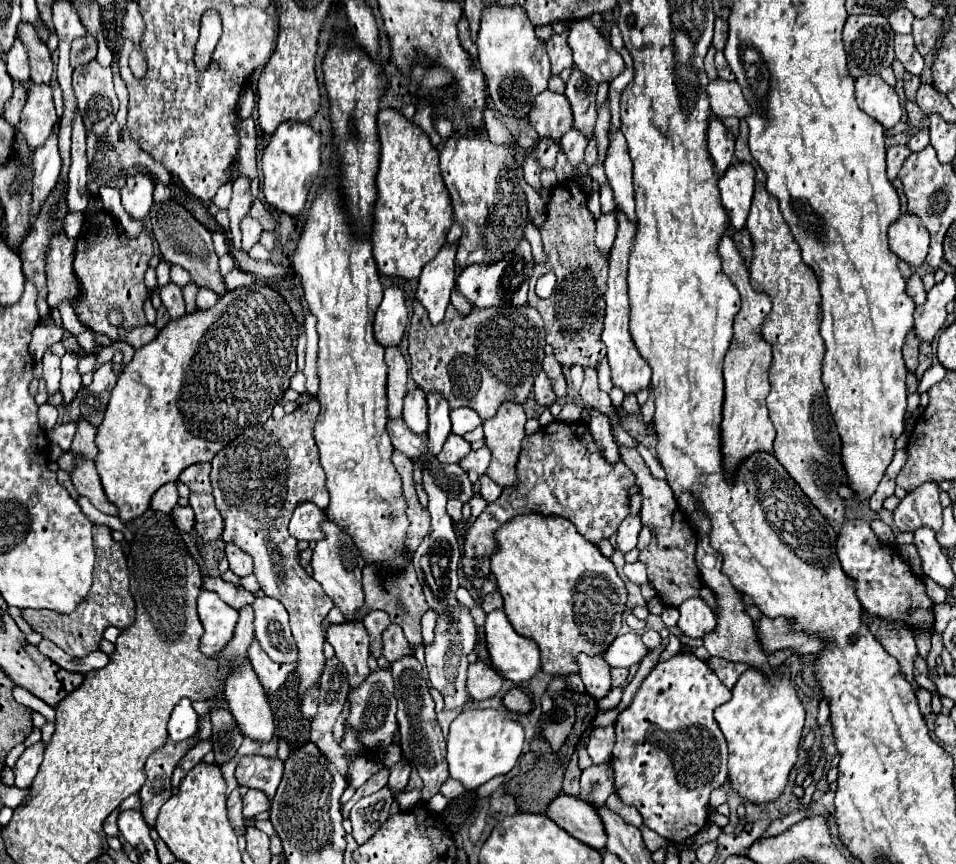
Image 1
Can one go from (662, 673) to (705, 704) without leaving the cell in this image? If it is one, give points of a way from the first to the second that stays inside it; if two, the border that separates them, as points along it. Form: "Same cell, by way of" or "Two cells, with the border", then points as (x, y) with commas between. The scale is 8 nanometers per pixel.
Same cell, by way of (684, 690), (688, 695), (708, 699)

